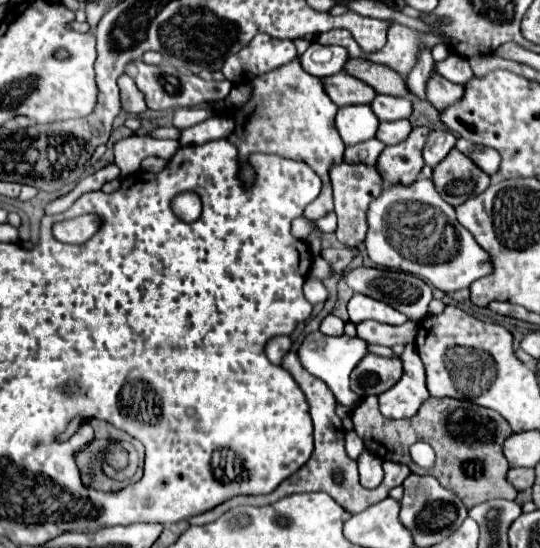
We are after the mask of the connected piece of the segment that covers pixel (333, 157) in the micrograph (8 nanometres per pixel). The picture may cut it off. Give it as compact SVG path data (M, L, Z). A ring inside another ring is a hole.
M298 58L272 70L270 74L252 78L248 84L252 88L252 96L246 104L232 112L236 128L228 136L228 140L238 148L240 164L244 164L254 152L278 154L308 164L320 176L322 192L312 204L306 206L304 218L320 220L334 210L332 186L328 176L330 166L344 160L344 142L340 142L340 134L336 134L334 126L334 116L338 110L336 104L328 98L328 94L324 94L324 88L320 88L320 78L314 78L300 68ZM238 112L242 126L238 126Z

